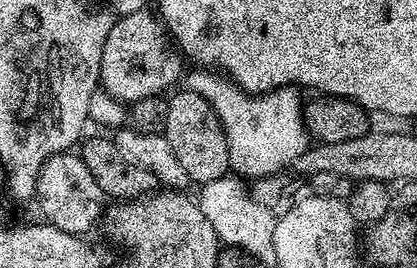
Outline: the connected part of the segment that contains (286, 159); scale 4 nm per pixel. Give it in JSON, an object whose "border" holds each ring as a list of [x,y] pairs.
{"border":[[[209,69],[194,72],[187,83],[188,90],[199,93],[215,109],[227,133],[229,166],[233,175],[252,181],[284,172],[296,164],[298,157],[310,146],[311,136],[305,127],[302,92],[296,86],[286,85],[276,91],[251,95],[224,74]]]}

